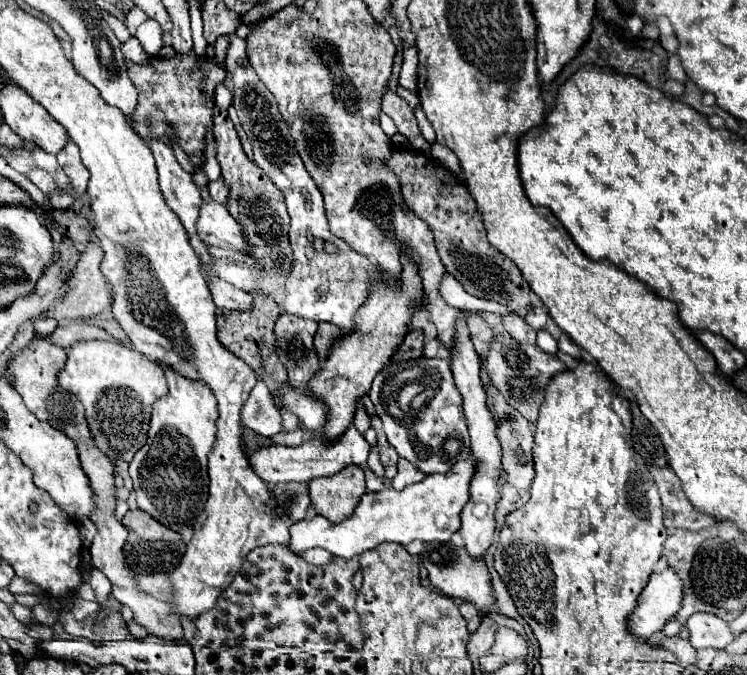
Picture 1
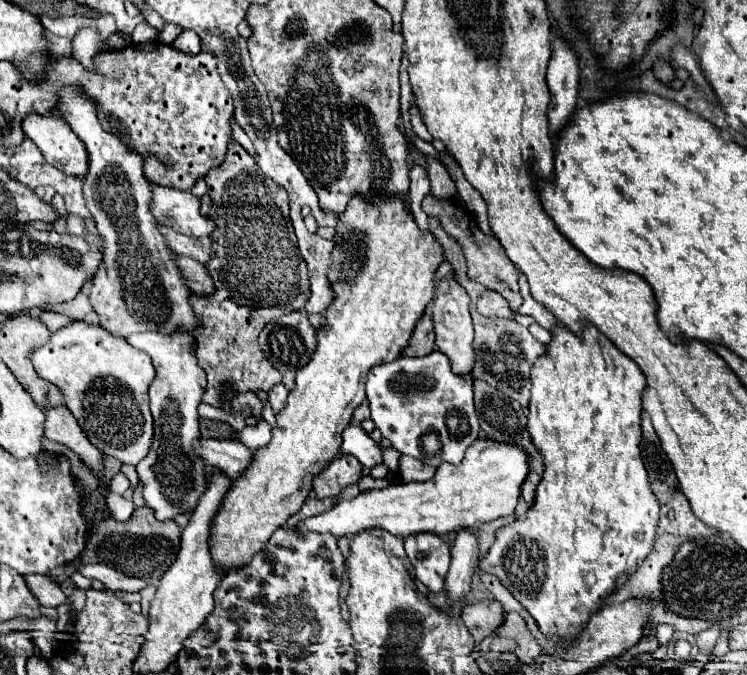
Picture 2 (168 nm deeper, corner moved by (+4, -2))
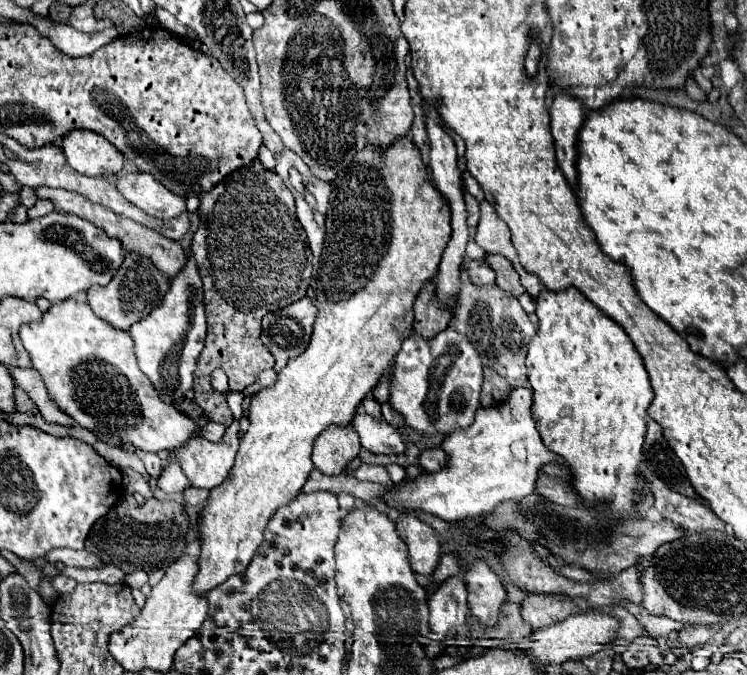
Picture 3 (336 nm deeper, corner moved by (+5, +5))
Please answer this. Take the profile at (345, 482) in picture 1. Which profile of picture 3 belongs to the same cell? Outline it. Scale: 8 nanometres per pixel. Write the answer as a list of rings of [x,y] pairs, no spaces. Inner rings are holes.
[[[350,423],[346,427],[328,427],[314,443],[312,461],[322,473],[338,475],[344,471],[348,461],[358,457],[358,451],[360,439]]]

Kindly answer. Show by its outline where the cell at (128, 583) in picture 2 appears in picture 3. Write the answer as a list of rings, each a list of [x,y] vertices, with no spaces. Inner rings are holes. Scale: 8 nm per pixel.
[[[54,549],[44,555],[48,563],[64,563],[72,567],[96,567],[102,565],[102,561],[96,555],[90,555],[88,551],[74,551],[74,549]]]

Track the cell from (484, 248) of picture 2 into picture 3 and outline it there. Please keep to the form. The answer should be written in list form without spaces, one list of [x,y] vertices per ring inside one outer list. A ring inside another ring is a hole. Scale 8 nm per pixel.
[[[486,255],[486,261],[496,273],[496,285],[498,287],[502,287],[504,291],[508,291],[514,297],[520,297],[526,291],[522,287],[520,279],[518,279],[518,273],[514,271],[512,263],[506,257],[502,257],[502,255]]]

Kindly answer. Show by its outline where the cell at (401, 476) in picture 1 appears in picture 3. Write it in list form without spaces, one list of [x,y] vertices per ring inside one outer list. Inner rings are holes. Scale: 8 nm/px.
[[[428,449],[428,451],[422,451],[420,455],[420,463],[426,471],[440,471],[448,465],[448,457],[444,455],[442,449]]]

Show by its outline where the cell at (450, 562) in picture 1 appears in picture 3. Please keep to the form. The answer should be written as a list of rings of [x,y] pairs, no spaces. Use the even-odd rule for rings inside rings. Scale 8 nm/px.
[[[400,513],[396,519],[396,531],[408,547],[412,569],[422,575],[432,575],[440,557],[440,543],[434,535],[434,529],[414,515]]]

